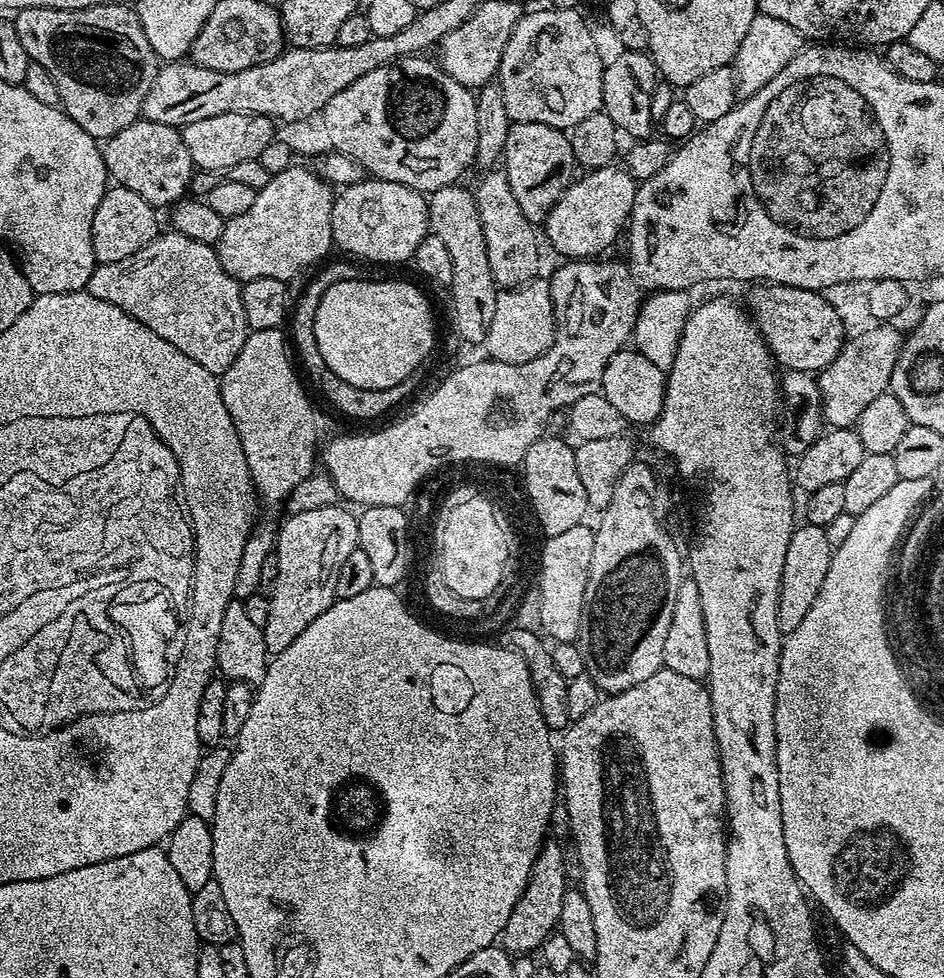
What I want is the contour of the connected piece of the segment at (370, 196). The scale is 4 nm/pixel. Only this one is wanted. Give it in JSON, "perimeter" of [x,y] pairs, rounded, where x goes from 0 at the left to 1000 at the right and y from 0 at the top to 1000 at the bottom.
{"perimeter":[[[387,182],[359,193],[352,206],[352,247],[357,255],[382,267],[424,270],[435,267],[443,247],[454,240],[453,206],[450,197],[440,196],[422,186]]]}

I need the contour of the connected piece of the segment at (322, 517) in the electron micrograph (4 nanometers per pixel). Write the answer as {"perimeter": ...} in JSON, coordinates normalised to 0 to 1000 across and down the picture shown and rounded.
{"perimeter":[[[361,517],[350,519],[334,519],[333,521],[320,521],[310,524],[304,530],[301,537],[296,537],[290,563],[294,566],[294,591],[284,609],[286,616],[286,632],[282,632],[280,651],[282,652],[282,665],[285,669],[291,669],[303,665],[337,628],[345,628],[356,611],[356,600],[358,599],[358,586],[362,583],[362,575],[379,559],[378,529],[372,528]]]}

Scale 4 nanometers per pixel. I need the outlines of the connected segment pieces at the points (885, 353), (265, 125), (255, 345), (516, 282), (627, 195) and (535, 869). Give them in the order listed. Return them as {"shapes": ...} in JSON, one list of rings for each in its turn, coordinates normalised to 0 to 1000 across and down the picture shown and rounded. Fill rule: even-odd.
{"shapes":[[[[932,329],[928,335],[919,335],[907,345],[895,347],[890,360],[867,382],[869,391],[869,413],[873,417],[873,428],[880,437],[900,438],[910,429],[913,419],[930,407],[930,403],[942,400],[949,372],[953,371],[956,344],[941,329]]],[[[227,117],[227,121],[214,121],[211,125],[196,127],[193,138],[197,145],[197,153],[201,153],[201,162],[209,173],[226,178],[237,178],[244,170],[251,166],[274,164],[278,153],[286,149],[286,145],[293,142],[293,128],[284,119],[270,119],[269,117]]],[[[297,335],[264,338],[256,358],[232,385],[235,411],[239,411],[244,431],[252,440],[271,506],[279,514],[297,516],[325,487],[332,486],[337,474],[335,421],[309,377],[299,340]]],[[[517,174],[502,191],[504,214],[511,227],[511,240],[518,254],[519,275],[522,284],[531,296],[550,294],[571,283],[572,249],[568,246],[569,234],[557,223],[553,211],[549,211],[549,202],[544,202],[544,194],[540,194],[540,186],[532,174]]],[[[661,170],[628,172],[593,197],[591,207],[576,224],[574,237],[581,240],[585,254],[597,264],[631,264],[653,245],[653,240],[662,236],[672,211],[676,185]]],[[[586,857],[577,858],[576,864],[572,866],[572,872],[568,875],[568,880],[564,887],[561,898],[540,935],[532,954],[532,968],[539,975],[564,975],[571,970],[573,963],[582,957],[584,953],[590,952],[595,935],[595,918],[602,913],[604,901],[602,901],[602,888],[597,884],[597,867]]]]}

